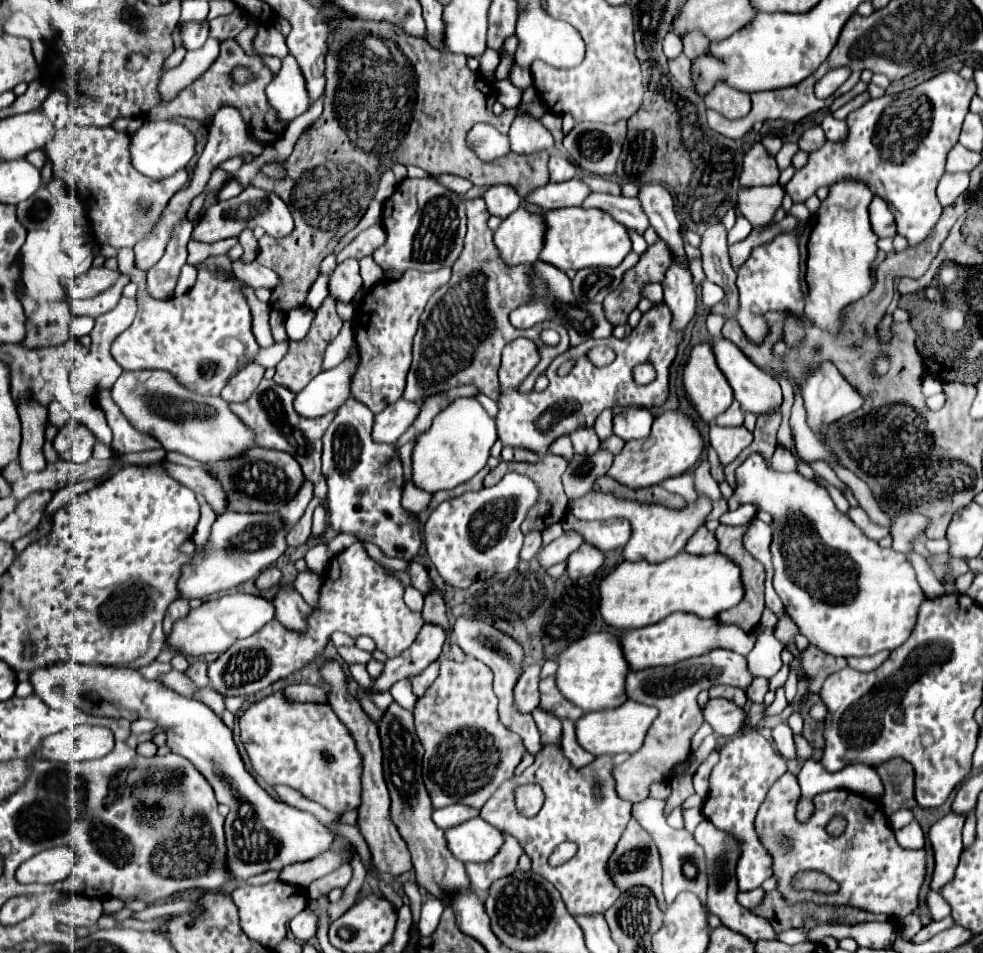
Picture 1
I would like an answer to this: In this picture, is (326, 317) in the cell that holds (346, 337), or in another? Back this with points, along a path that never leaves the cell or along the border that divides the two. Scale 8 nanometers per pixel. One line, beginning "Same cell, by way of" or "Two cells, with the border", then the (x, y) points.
Two cells, with the border (322, 370), (321, 365), (326, 348), (329, 346), (329, 343), (332, 343), (339, 336), (343, 323)

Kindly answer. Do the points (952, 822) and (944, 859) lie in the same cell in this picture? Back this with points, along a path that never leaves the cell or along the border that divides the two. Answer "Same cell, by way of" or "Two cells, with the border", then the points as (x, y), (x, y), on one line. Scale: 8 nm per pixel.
Same cell, by way of (947, 840)

